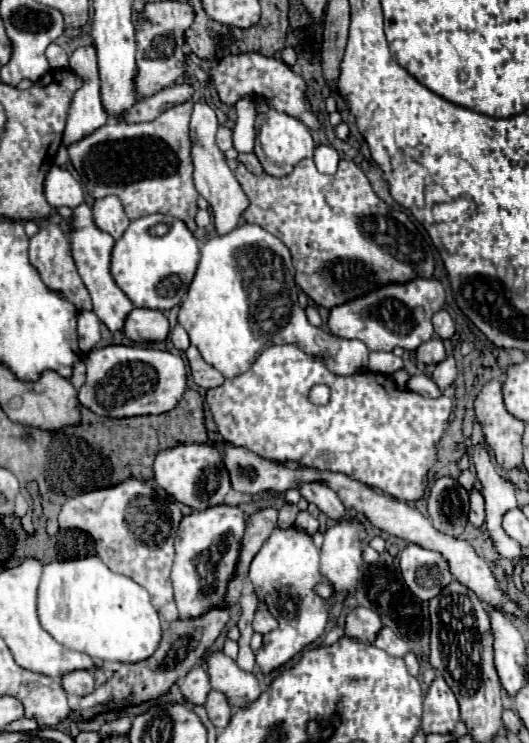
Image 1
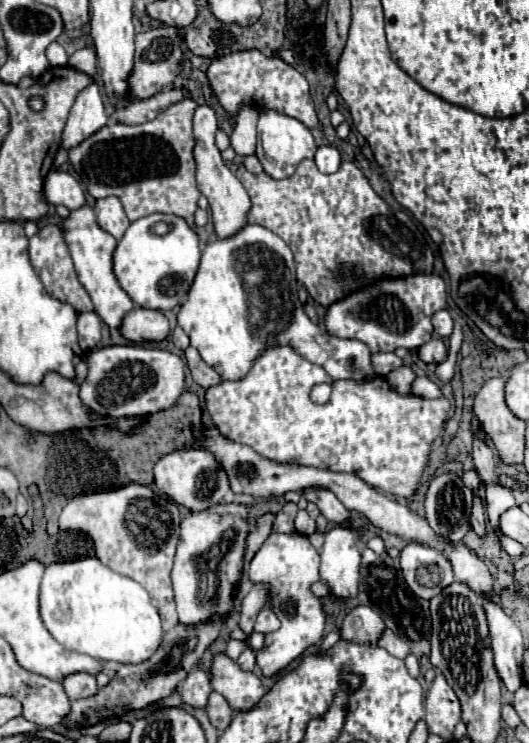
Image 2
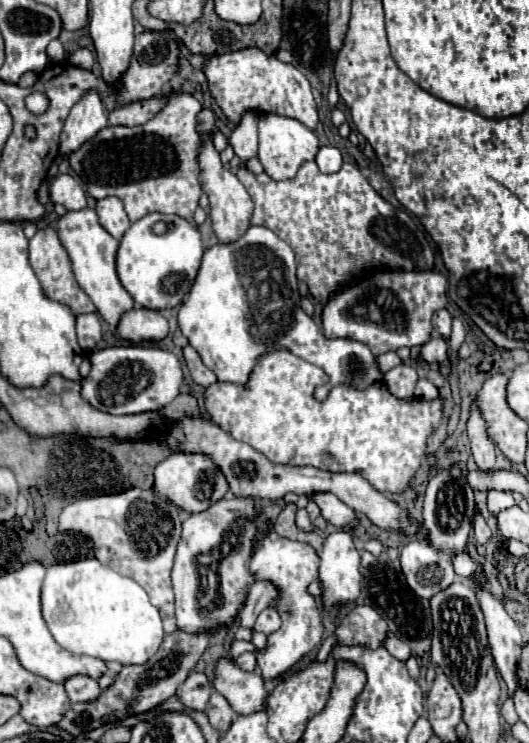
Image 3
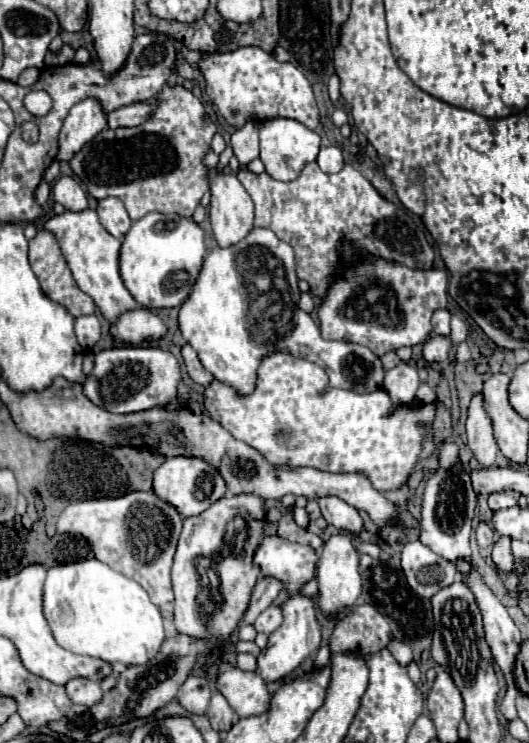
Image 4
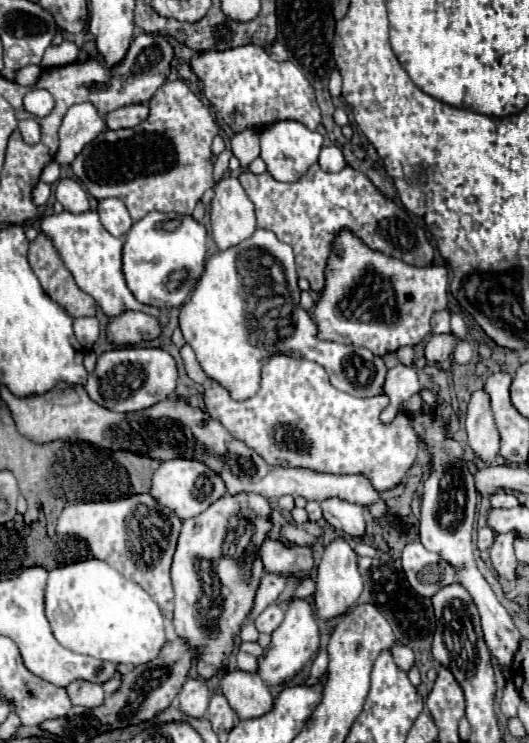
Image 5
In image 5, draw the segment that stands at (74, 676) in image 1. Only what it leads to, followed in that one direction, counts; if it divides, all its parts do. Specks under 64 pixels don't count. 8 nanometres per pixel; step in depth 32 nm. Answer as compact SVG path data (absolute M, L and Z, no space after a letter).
M74 680L66 686L66 692L76 706L86 706L94 708L100 706L104 700L104 690L96 682L86 682L86 680Z

